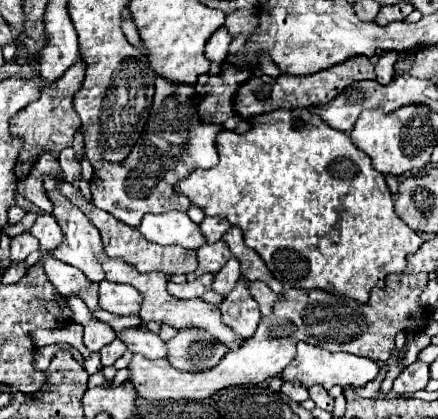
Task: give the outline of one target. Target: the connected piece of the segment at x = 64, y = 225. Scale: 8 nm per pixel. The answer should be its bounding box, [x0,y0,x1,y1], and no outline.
[44,175,104,283]

